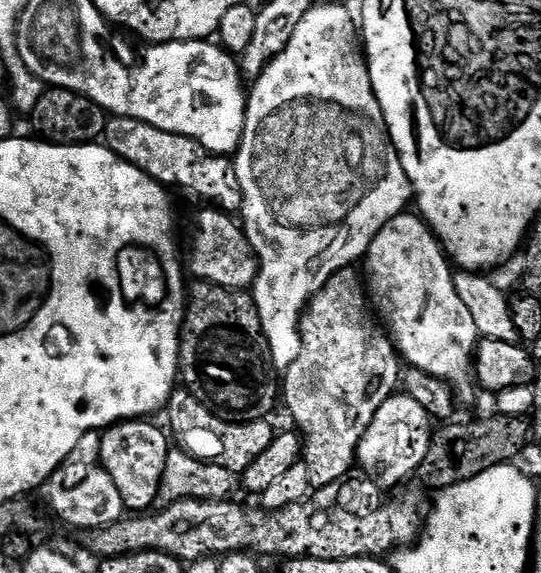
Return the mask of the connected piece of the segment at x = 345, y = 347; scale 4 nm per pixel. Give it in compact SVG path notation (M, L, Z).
M353 267L336 273L313 296L302 315L299 359L295 359L295 363L283 373L283 405L289 408L303 438L303 463L314 490L345 479L349 468L354 468L357 448L367 427L371 427L371 419L375 419L375 411L398 392L402 368L388 332L379 324L371 308L362 274Z

